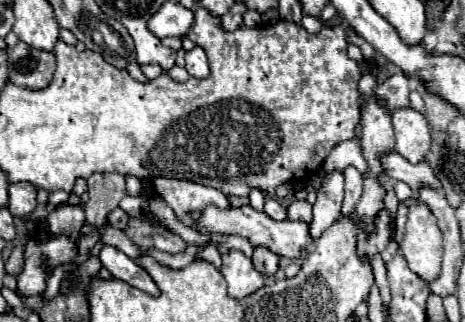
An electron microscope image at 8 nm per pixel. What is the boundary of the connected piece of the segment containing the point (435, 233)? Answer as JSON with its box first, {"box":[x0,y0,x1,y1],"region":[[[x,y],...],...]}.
{"box":[400,200,442,282],"region":[[[422,200],[408,206],[400,252],[406,256],[410,270],[414,270],[422,280],[432,282],[438,278],[442,262],[442,232],[436,216]]]}

